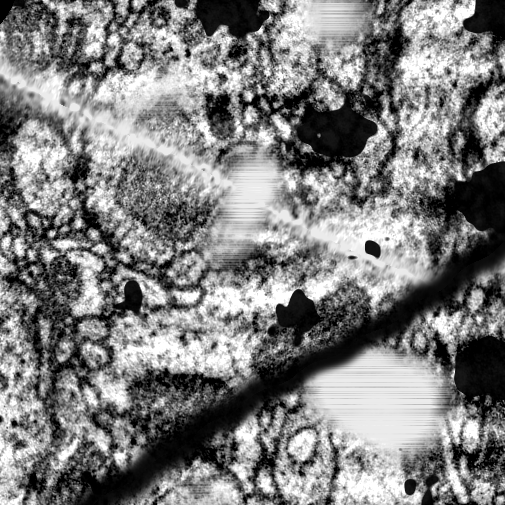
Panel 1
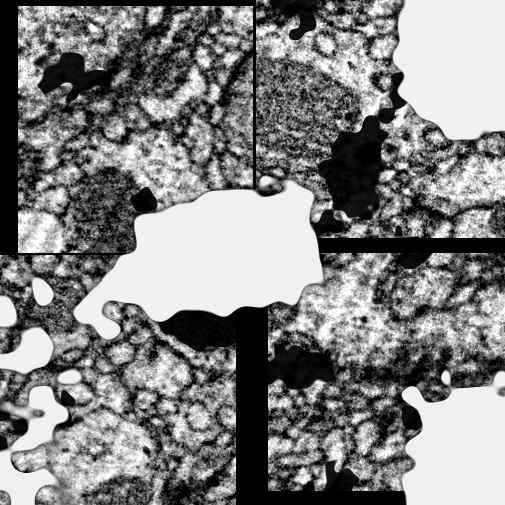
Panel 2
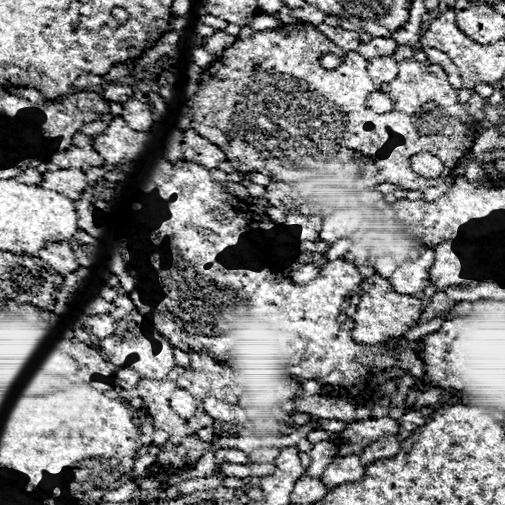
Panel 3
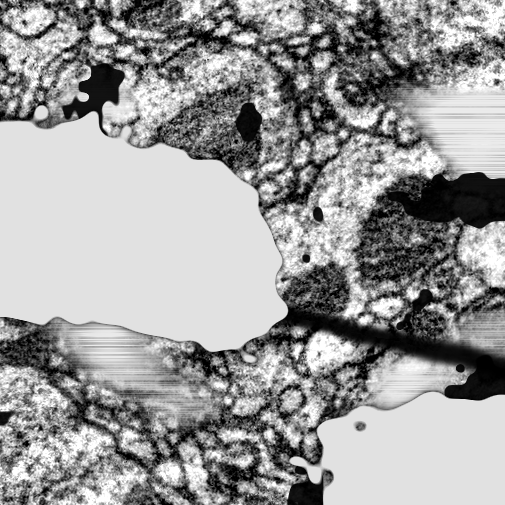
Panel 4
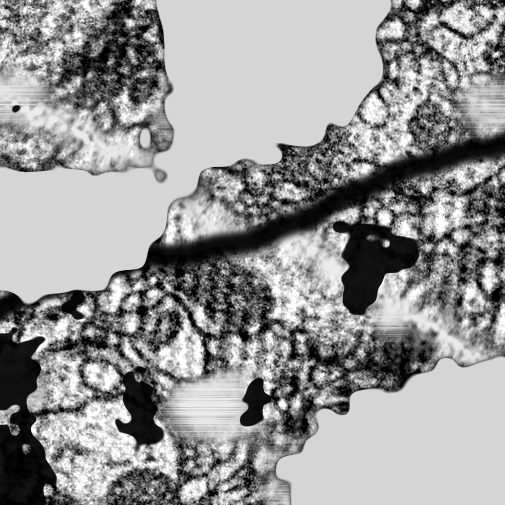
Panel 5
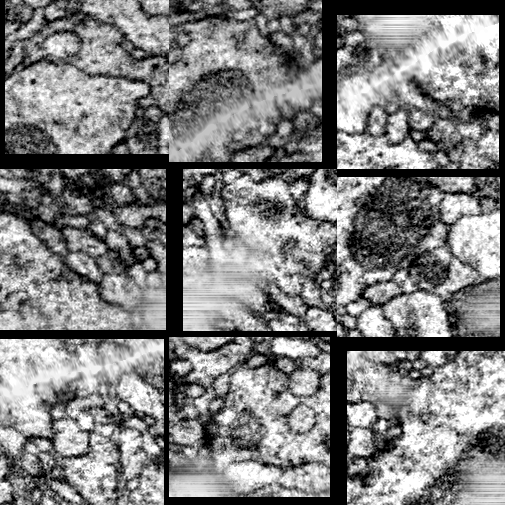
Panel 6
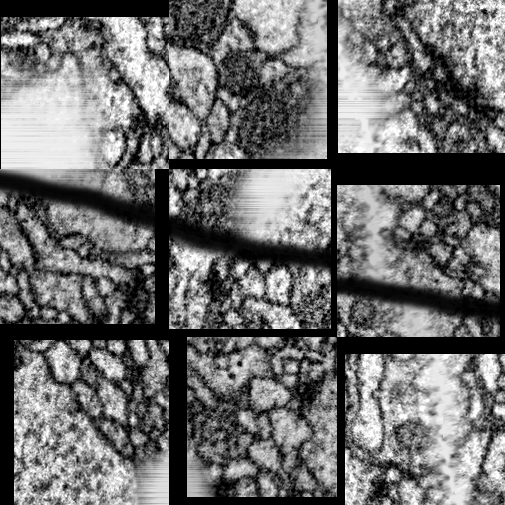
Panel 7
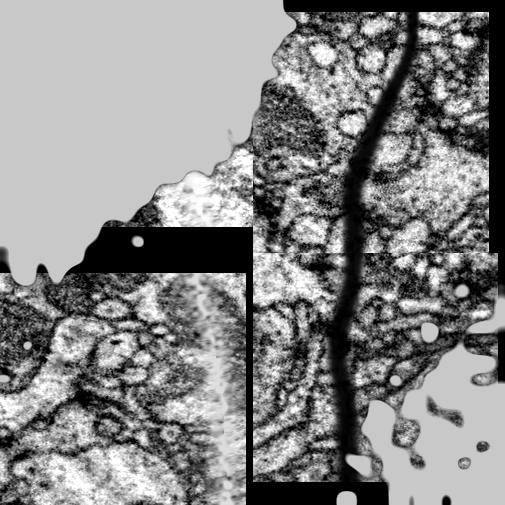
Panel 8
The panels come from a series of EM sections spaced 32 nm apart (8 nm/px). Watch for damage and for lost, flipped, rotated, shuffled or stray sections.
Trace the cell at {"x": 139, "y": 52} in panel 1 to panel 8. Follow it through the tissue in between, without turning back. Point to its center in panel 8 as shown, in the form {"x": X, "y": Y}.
{"x": 373, "y": 60}

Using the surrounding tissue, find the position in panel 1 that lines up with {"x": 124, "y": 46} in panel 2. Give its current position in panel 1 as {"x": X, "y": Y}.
{"x": 14, "y": 304}

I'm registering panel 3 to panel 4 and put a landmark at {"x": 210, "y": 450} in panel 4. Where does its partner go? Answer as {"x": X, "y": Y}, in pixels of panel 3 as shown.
{"x": 265, "y": 462}

